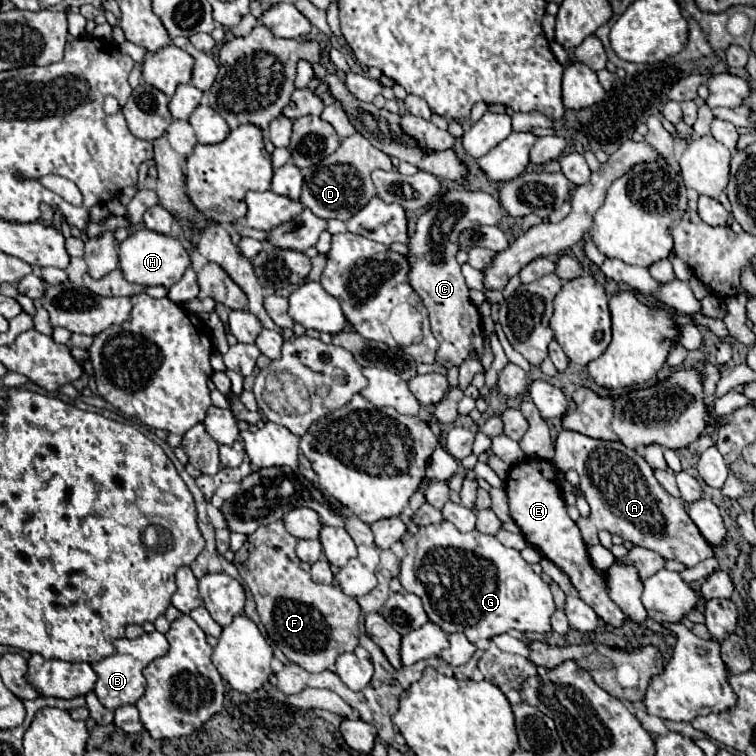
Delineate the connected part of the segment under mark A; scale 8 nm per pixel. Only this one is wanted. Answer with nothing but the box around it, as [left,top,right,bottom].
[551,431,713,567]

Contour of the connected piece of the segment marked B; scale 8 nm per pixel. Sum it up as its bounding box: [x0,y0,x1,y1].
[93,631,169,709]

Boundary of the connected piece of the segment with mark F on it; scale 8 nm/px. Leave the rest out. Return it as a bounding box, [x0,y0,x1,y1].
[233,521,361,673]

